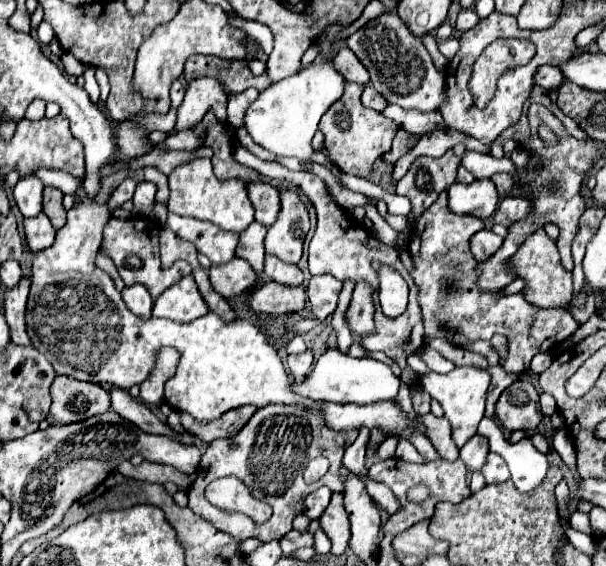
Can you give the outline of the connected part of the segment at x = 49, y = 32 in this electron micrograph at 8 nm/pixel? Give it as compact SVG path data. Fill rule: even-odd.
M43 20L37 28L37 35L39 42L48 46L54 37L54 31L48 22Z

